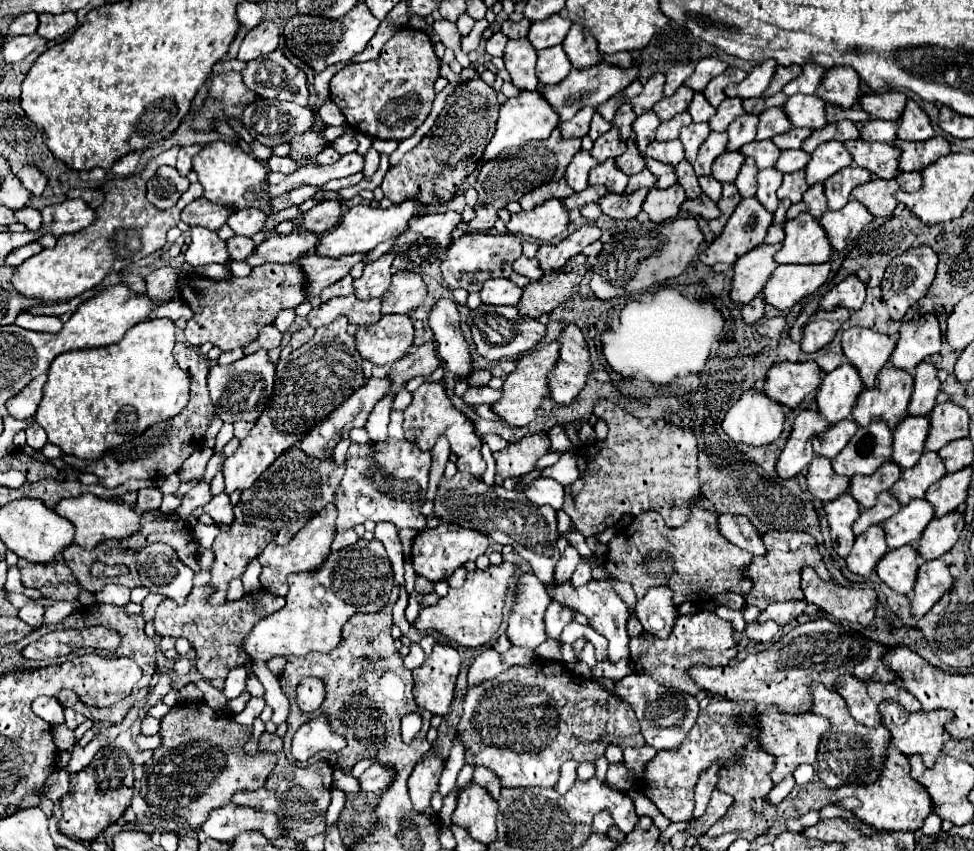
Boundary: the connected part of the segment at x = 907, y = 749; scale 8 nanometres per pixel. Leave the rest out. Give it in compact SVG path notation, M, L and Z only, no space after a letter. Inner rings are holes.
M882 702L880 704L880 714L882 714L882 724L892 734L892 746L896 750L900 750L906 756L918 752L918 754L922 754L926 766L934 766L938 754L942 752L944 742L948 740L946 724L952 722L952 712L948 712L948 710L932 710L932 712L920 710L920 712L912 714L908 710L904 710L898 702Z

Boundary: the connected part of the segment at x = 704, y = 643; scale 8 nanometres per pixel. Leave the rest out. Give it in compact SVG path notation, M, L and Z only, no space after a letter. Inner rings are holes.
M696 612L688 616L680 616L680 624L674 626L672 634L666 640L660 640L650 634L640 634L630 640L630 658L636 666L636 672L652 676L658 684L666 688L678 688L692 696L698 696L702 690L688 678L688 670L692 666L726 666L738 654L738 644L734 640L734 626L714 612Z

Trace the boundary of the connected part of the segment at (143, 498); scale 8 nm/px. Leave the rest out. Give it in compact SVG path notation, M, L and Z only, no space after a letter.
M148 486L148 488L142 488L142 490L138 492L136 508L144 514L144 512L150 512L150 510L160 508L160 502L162 502L162 494L160 494L160 490L154 488L154 486Z

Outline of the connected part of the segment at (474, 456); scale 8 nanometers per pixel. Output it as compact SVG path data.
M424 382L422 386L418 386L418 390L414 390L412 394L412 402L410 406L404 410L404 430L414 428L416 430L416 446L420 450L432 450L438 436L446 436L450 442L450 450L458 456L456 466L458 472L466 472L474 477L482 477L487 465L481 455L482 440L474 434L474 426L472 422L468 422L464 418L462 412L458 412L450 398L446 396L442 384L438 382Z

